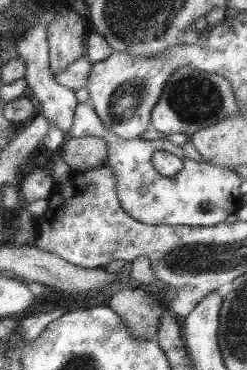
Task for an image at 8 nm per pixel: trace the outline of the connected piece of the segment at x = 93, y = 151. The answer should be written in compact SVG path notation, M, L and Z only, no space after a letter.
M99 137L66 138L57 154L69 171L86 171L102 165L107 154L105 141Z

